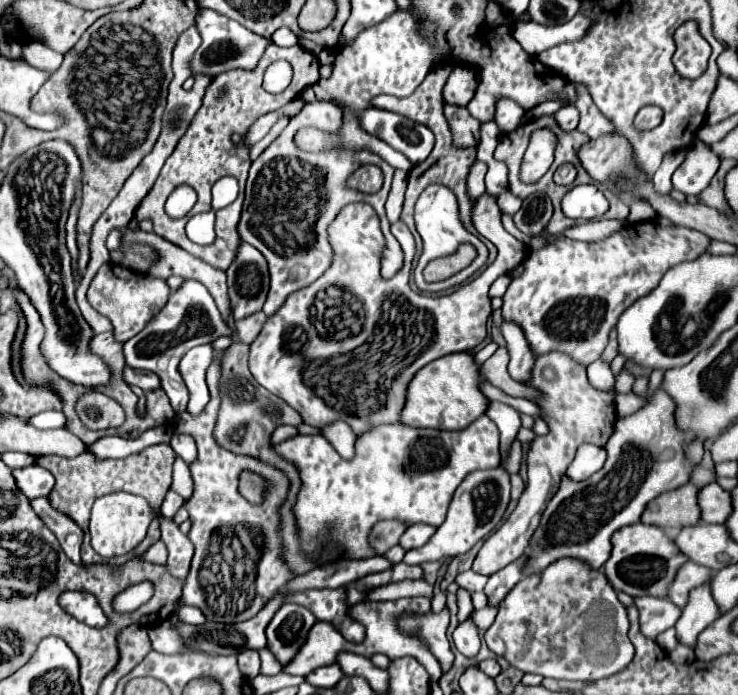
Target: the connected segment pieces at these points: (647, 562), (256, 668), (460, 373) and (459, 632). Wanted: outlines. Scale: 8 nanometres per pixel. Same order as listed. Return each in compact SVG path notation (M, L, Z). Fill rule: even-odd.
M636 523L628 525L614 533L612 537L612 555L604 565L606 577L612 583L616 591L624 591L632 597L664 597L678 573L678 569L688 561L684 553L674 545L672 535L668 535L664 529L656 525Z
M246 651L238 655L238 665L240 665L240 673L246 679L254 679L260 673L260 657L258 651Z
M454 353L432 361L422 367L410 381L406 405L402 409L402 423L412 427L434 427L434 429L466 429L488 409L488 399L480 389L480 365L470 353Z
M468 619L466 623L462 623L462 625L456 627L452 639L454 639L456 649L458 649L465 657L474 657L474 655L478 653L478 649L480 649L478 629L472 625L470 619Z

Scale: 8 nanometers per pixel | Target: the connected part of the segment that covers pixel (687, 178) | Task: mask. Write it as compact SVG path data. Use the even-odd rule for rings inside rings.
M698 139L688 149L684 163L674 171L672 185L676 191L682 191L686 195L698 195L710 185L710 179L714 177L718 165L720 157L712 151L710 145Z

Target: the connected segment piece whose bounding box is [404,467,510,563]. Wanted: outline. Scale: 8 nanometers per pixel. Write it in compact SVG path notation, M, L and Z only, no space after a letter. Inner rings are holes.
M502 467L470 473L456 489L454 499L448 507L446 521L436 529L436 533L430 537L426 545L406 551L404 563L440 561L440 559L456 557L460 553L468 553L482 537L486 537L492 529L496 529L508 507L508 501L510 501L510 477Z

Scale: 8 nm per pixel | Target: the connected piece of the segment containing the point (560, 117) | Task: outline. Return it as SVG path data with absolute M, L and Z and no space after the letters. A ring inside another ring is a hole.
M566 105L566 107L562 107L560 111L556 111L554 117L556 117L556 121L560 123L560 127L562 127L564 131L572 131L572 129L578 127L578 117L580 117L580 113L578 113L578 109L576 109L574 105Z

